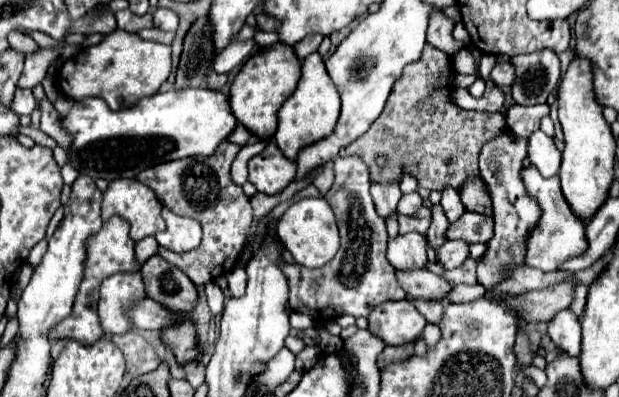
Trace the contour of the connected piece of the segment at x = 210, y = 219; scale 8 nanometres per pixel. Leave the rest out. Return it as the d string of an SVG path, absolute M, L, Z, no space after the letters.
M224 140L220 144L220 150L216 150L212 158L180 158L148 168L138 176L138 180L142 180L148 188L160 194L164 204L174 214L196 218L202 224L204 243L196 249L183 254L158 249L158 254L163 259L182 270L196 286L228 274L236 266L240 250L246 244L246 234L252 222L252 206L250 200L244 196L242 186L236 186L230 180L230 164L238 152L238 144Z

